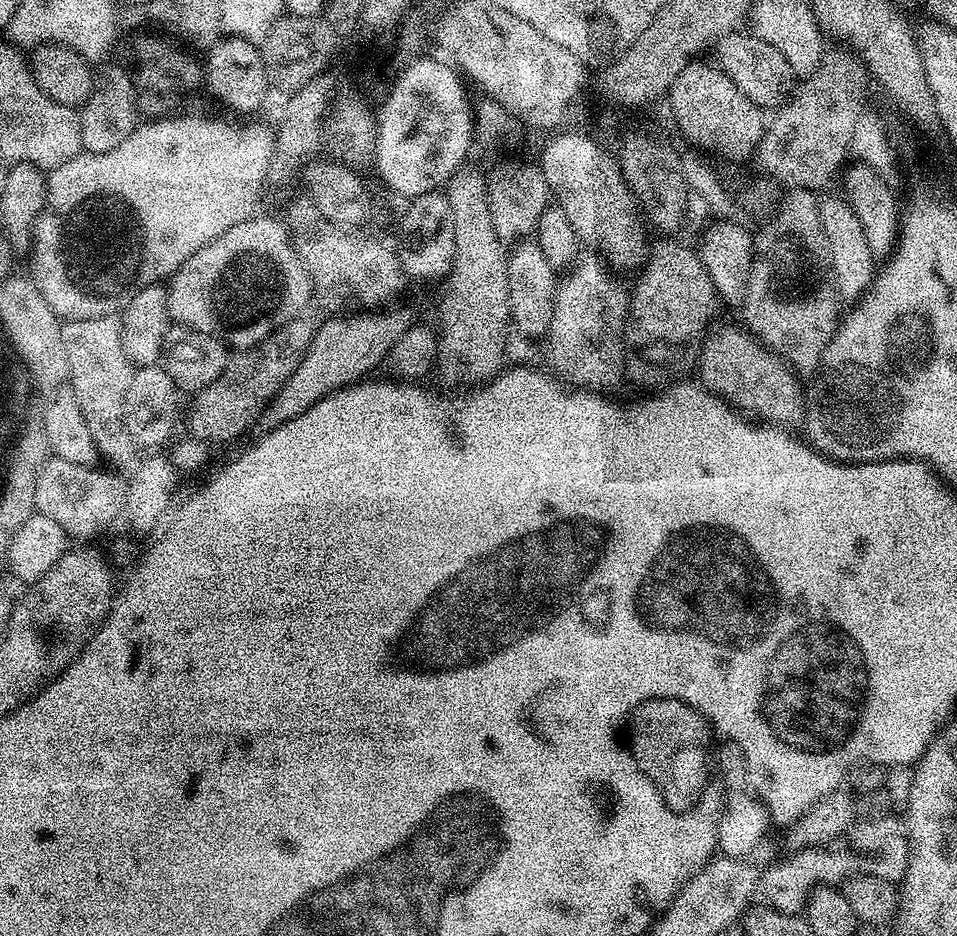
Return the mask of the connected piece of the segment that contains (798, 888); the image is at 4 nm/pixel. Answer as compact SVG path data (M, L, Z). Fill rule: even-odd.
M899 815L857 819L846 833L852 852L848 848L836 849L836 846L827 850L800 850L781 864L769 863L762 873L762 892L768 895L767 903L781 912L800 914L805 911L808 894L813 888L831 885L839 876L871 874L889 882L903 881L908 865L908 834L905 821L896 816Z

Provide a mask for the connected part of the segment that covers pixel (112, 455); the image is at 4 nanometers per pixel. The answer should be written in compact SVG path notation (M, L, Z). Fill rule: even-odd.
M119 315L64 320L62 342L66 342L66 362L70 362L74 398L99 453L116 464L126 463L134 445L124 425L124 395L130 390L134 365L126 358L126 350L122 350Z

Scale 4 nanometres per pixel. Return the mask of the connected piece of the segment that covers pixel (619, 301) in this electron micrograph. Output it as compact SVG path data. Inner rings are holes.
M595 251L577 255L574 263L567 269L568 277L561 279L556 286L556 297L552 303L552 317L548 327L546 343L548 343L548 356L556 367L555 375L565 385L576 390L591 390L608 394L611 388L620 384L624 376L624 329L630 303L629 293L611 276L609 265Z

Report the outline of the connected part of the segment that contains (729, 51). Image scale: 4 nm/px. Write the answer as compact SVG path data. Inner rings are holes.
M729 34L716 41L714 45L716 67L723 70L730 78L730 82L734 82L734 86L738 86L738 90L742 90L742 94L746 94L746 98L750 98L750 102L757 104L760 109L779 109L789 99L794 88L794 83L792 84L794 73L790 62L782 53L774 50L774 46L762 42L757 36L740 35Z

